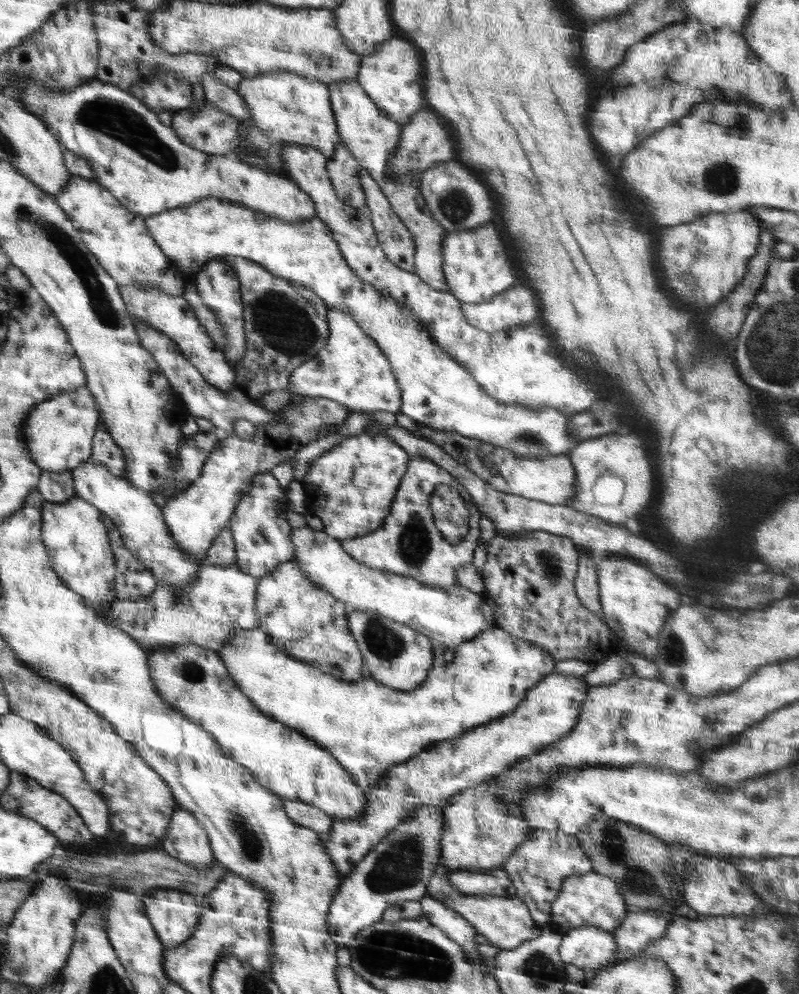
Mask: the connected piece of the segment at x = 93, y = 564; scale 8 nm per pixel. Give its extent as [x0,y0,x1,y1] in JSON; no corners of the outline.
[41,496,116,608]

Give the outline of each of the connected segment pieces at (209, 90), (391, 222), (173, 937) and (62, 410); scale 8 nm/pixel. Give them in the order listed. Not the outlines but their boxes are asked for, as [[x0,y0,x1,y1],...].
[[201,70,252,122],[359,169,415,273],[142,889,203,949],[23,385,100,471]]

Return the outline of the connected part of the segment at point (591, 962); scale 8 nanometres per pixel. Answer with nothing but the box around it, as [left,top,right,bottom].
[559,926,619,975]

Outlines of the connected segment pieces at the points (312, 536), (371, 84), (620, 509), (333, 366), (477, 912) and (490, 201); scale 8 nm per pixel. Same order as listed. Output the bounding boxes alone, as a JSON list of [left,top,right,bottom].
[[291,525,496,649],[356,37,424,124],[567,432,654,525],[287,309,401,412],[427,856,542,950],[420,160,496,233]]

